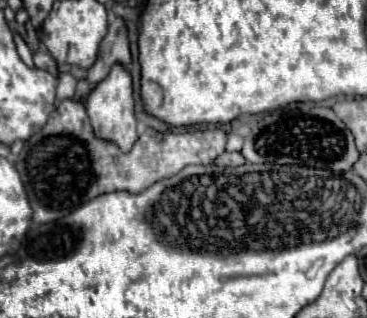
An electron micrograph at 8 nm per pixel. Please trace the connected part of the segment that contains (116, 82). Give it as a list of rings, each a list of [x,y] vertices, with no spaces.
[[[114,65],[110,75],[98,83],[98,87],[88,95],[86,99],[86,111],[94,129],[94,135],[102,141],[114,143],[120,147],[122,153],[128,153],[132,149],[132,145],[136,143],[138,135],[136,135],[136,117],[134,117],[134,99],[132,99],[132,77],[124,71],[122,65]]]

